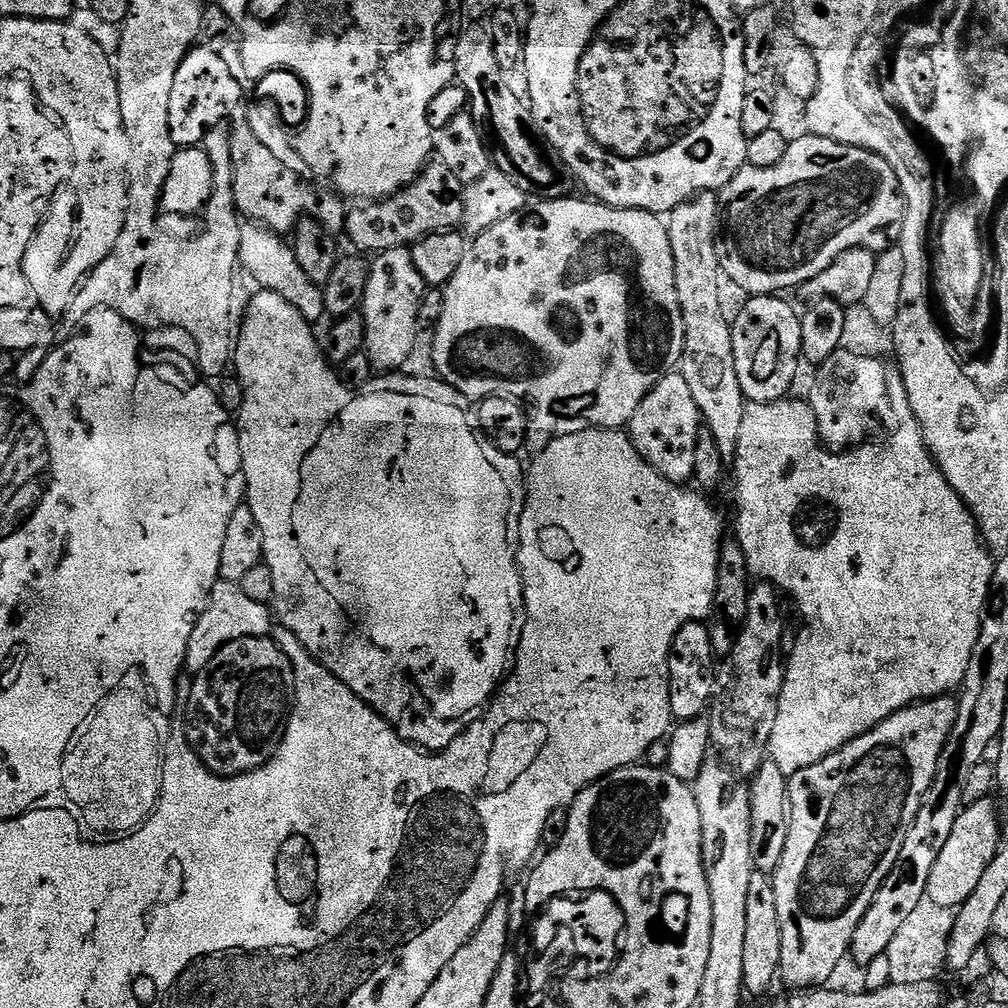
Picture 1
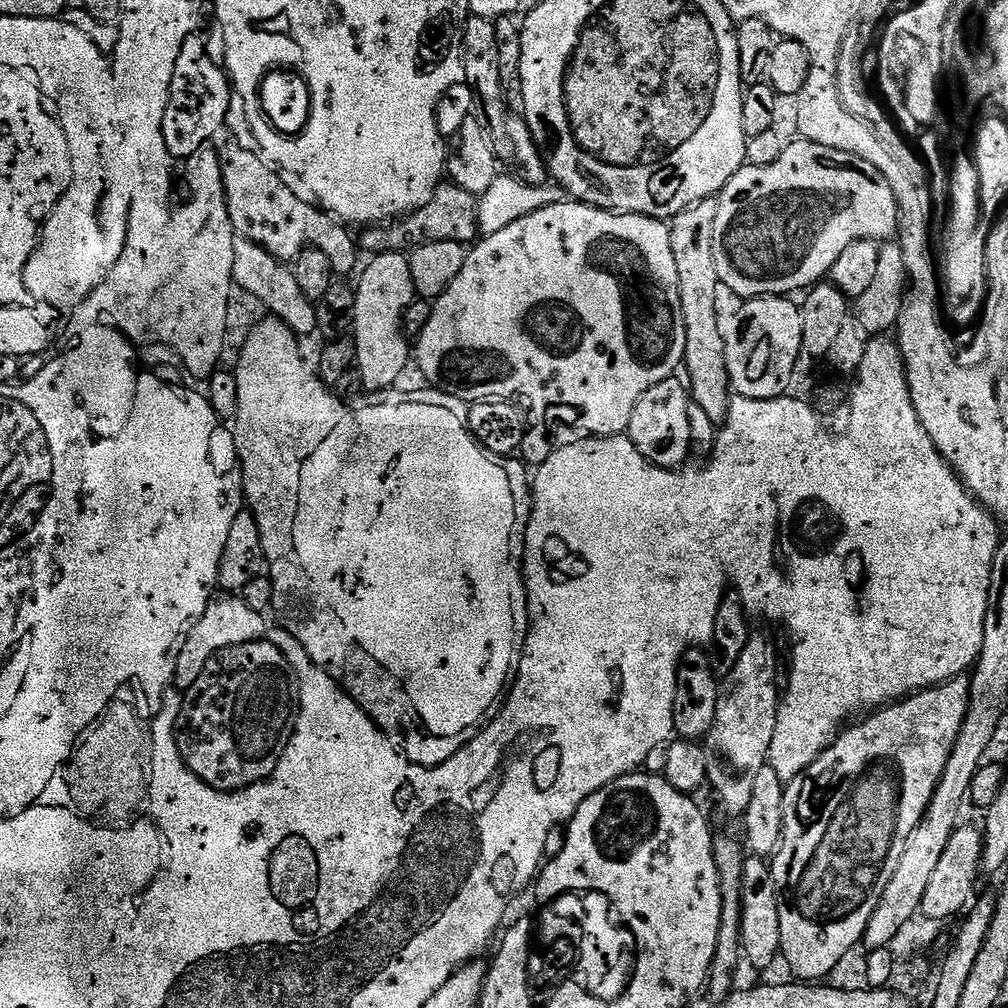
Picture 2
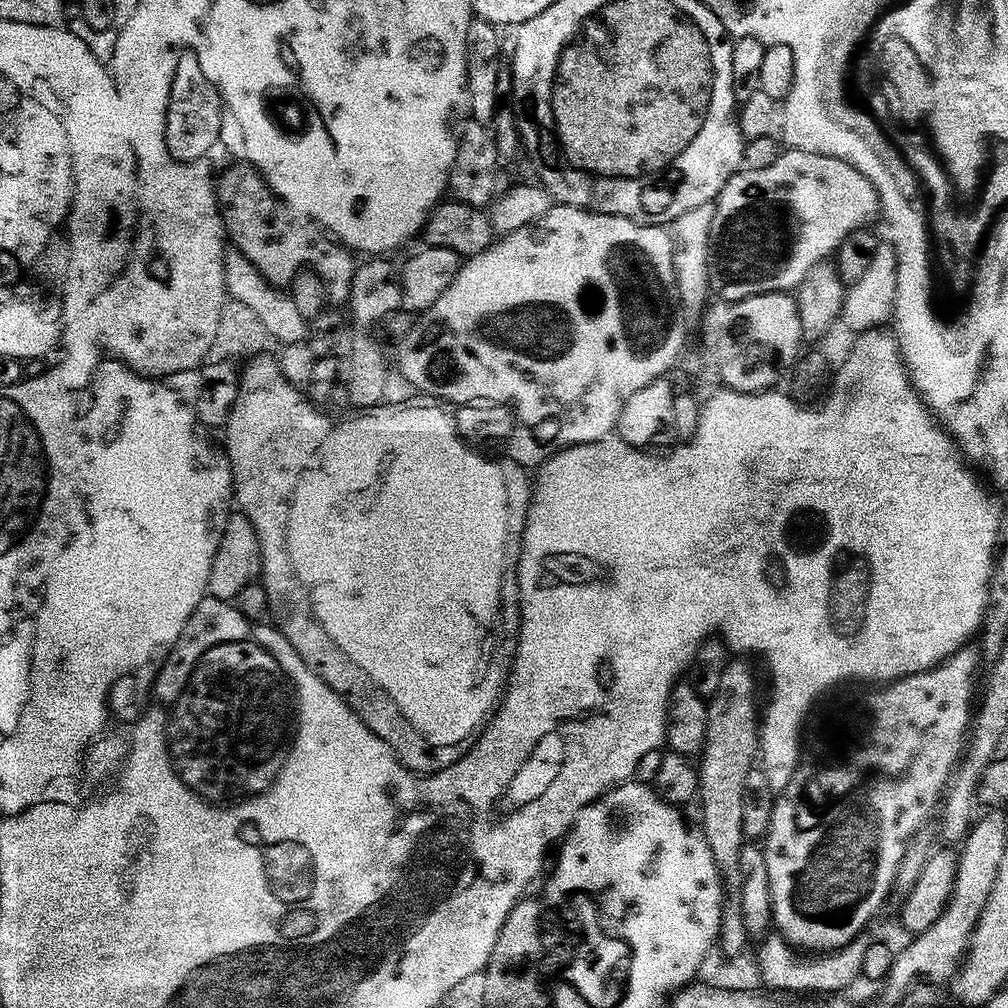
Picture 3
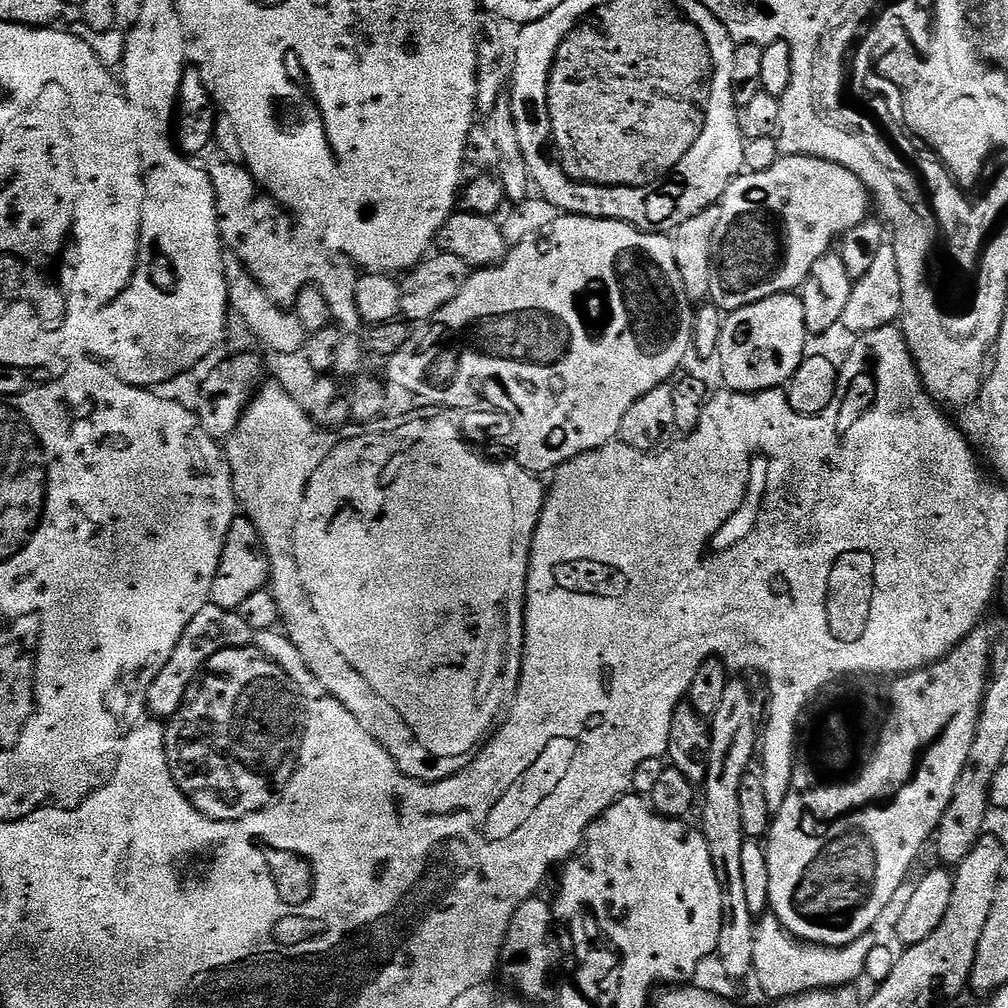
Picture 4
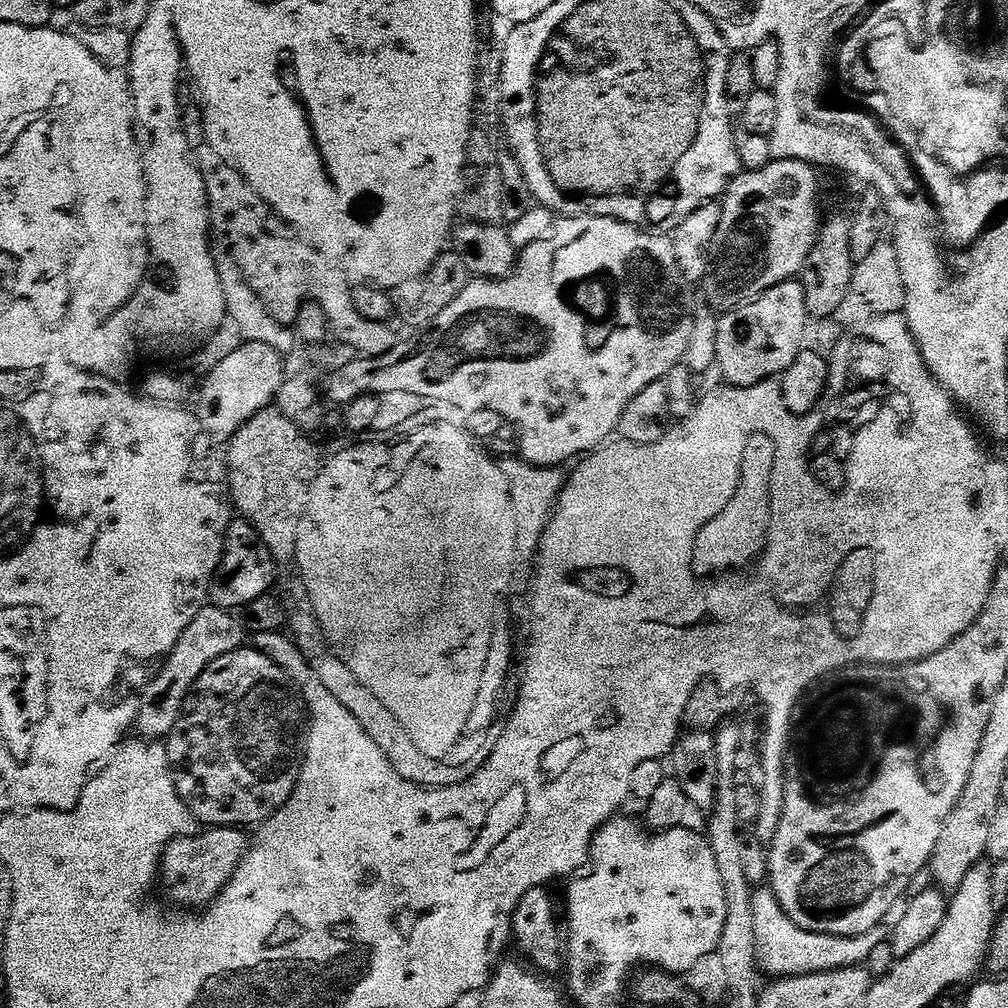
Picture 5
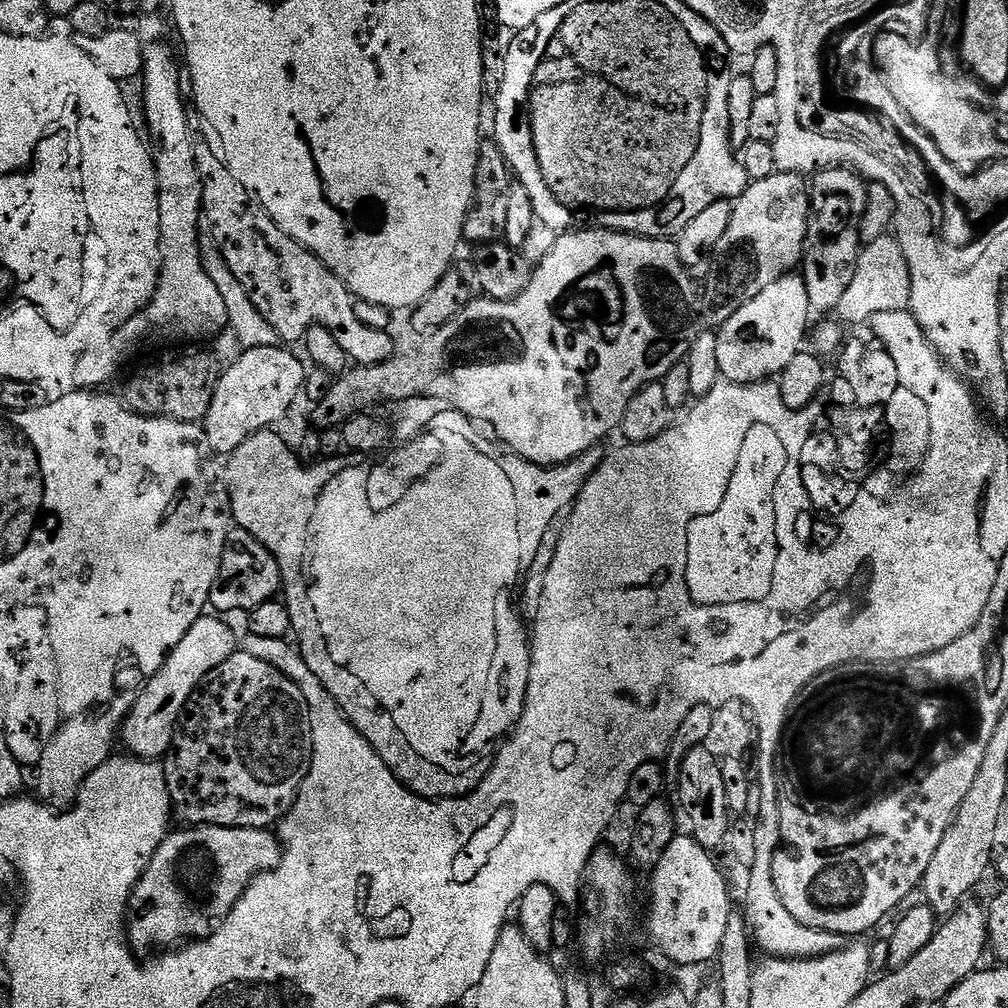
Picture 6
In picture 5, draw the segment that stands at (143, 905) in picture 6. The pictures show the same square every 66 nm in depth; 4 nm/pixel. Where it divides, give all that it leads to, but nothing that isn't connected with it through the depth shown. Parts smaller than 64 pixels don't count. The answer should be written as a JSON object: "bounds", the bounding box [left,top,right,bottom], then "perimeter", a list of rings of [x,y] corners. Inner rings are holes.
{"bounds":[158,826,250,910],"perimeter":[[[212,826],[190,836],[180,836],[168,845],[158,865],[158,880],[168,887],[168,896],[177,904],[177,909],[203,910],[223,892],[250,848],[249,837],[240,832],[243,831],[236,826]]]}

